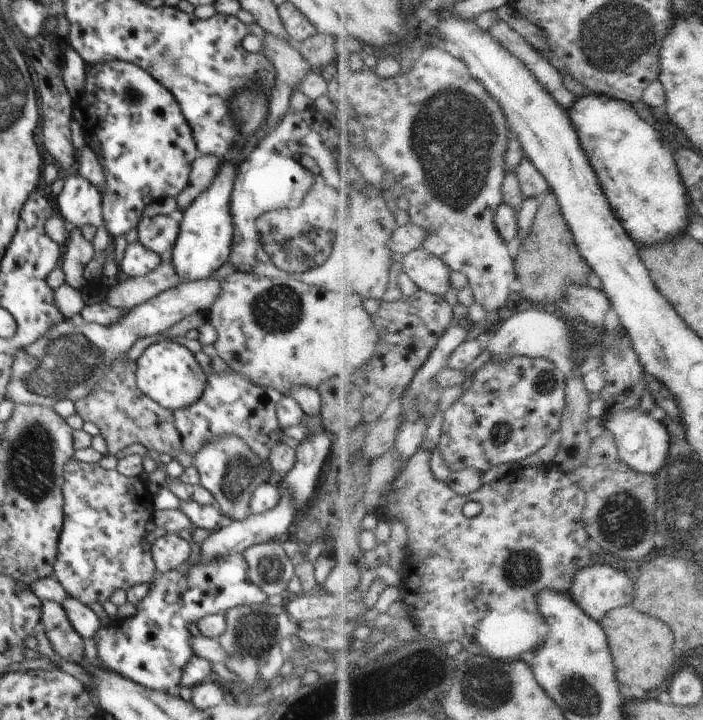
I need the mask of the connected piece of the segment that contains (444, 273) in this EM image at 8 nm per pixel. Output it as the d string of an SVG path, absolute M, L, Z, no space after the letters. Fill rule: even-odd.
M425 249L415 250L400 258L400 270L405 271L420 288L446 296L452 288L452 268Z

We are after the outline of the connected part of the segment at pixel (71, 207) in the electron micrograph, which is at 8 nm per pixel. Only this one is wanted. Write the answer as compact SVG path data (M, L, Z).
M82 175L64 176L64 186L56 198L59 211L69 225L106 228L101 192Z

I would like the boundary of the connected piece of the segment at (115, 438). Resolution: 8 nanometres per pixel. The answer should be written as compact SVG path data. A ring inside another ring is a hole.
M125 353L122 358L112 362L110 372L84 398L74 402L76 412L84 423L90 421L100 429L109 454L115 455L130 444L142 444L149 451L154 450L177 459L183 446L174 424L174 411L160 406L143 394L136 384L136 362L127 358Z

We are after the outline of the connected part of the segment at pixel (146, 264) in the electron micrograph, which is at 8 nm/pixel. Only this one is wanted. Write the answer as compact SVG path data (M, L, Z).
M138 240L127 244L124 254L119 256L119 269L129 277L146 276L158 268L161 258L150 248L142 246Z

